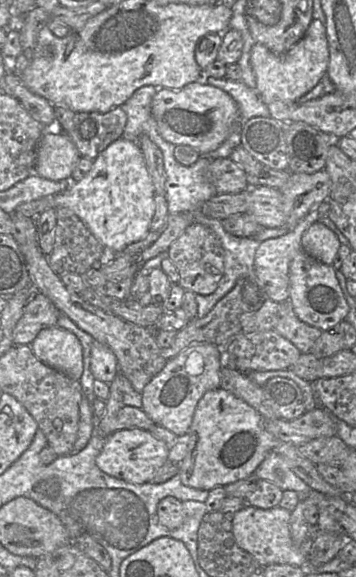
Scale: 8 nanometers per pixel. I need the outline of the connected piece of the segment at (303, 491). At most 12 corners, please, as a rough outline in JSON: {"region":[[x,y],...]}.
{"region":[[271,451],[254,471],[282,491],[312,488]]}

